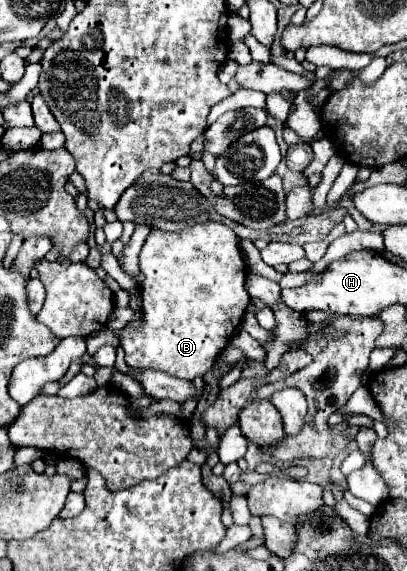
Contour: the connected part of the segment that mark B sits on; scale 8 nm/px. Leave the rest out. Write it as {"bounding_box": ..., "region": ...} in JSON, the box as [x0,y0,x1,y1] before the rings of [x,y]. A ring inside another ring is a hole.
{"bounding_box":[120,222,250,380],"region":[[[202,222],[202,224],[192,224],[184,230],[178,230],[178,232],[164,232],[164,230],[152,230],[152,234],[146,238],[142,250],[140,250],[140,272],[144,274],[144,282],[142,282],[142,316],[144,320],[140,322],[138,328],[124,328],[120,330],[120,344],[126,352],[126,364],[132,366],[132,368],[154,368],[154,370],[162,370],[170,376],[176,376],[176,378],[182,378],[182,380],[194,380],[198,376],[204,376],[216,362],[216,352],[220,352],[220,348],[224,348],[224,344],[228,344],[230,336],[234,334],[234,330],[240,326],[242,318],[244,318],[244,312],[246,312],[246,306],[250,304],[250,296],[244,288],[244,280],[246,280],[246,264],[242,260],[242,254],[240,254],[240,248],[238,248],[238,236],[236,232],[226,226],[226,224],[220,224],[220,222]]]}

